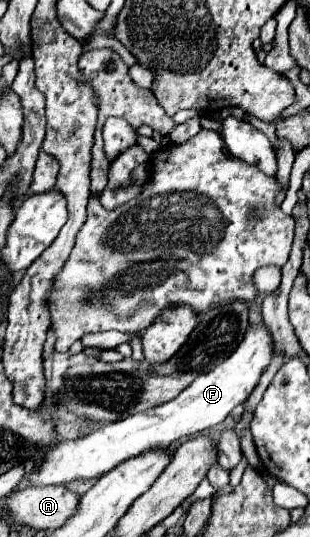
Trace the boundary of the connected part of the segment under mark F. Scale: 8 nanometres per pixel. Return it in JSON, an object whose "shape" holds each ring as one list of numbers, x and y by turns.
{"shape":[[251,324,243,340,231,352,231,356,225,358,213,370,197,376,195,382,191,382,177,398,161,406,149,408,147,412,133,414,129,418,95,428,83,438,65,440,65,442,55,444,51,450,47,450,45,458,41,460,39,468,29,476,29,480,35,486,53,486,53,484,67,484,77,478,103,476,105,472,109,472,113,466,117,466,125,458,137,456,151,446,167,448,173,442,175,444,183,442,185,436,215,428,227,418,227,414,235,406,245,404,249,394,255,390,263,370,271,364,273,350,275,350,275,342,267,326]]}

